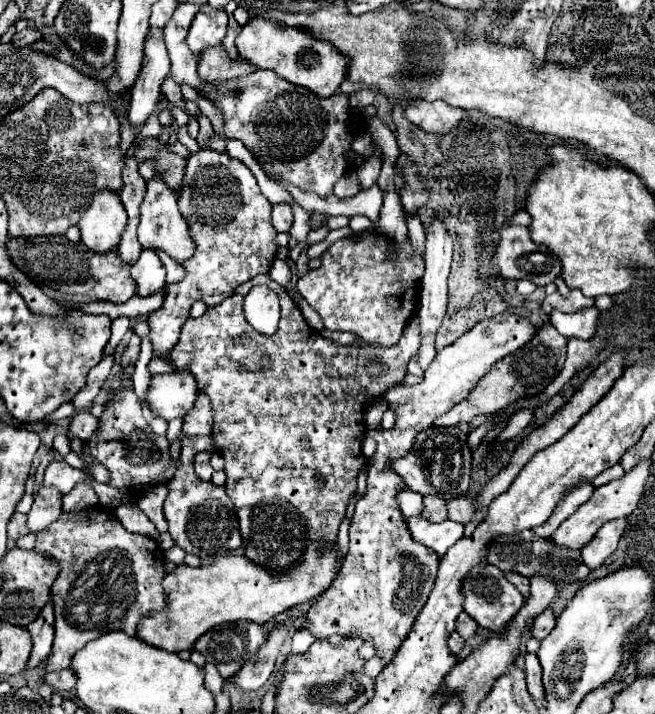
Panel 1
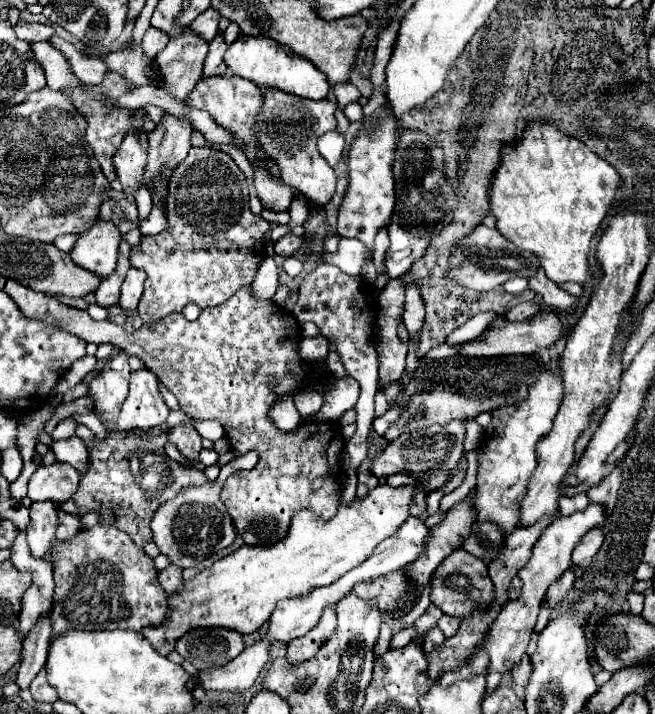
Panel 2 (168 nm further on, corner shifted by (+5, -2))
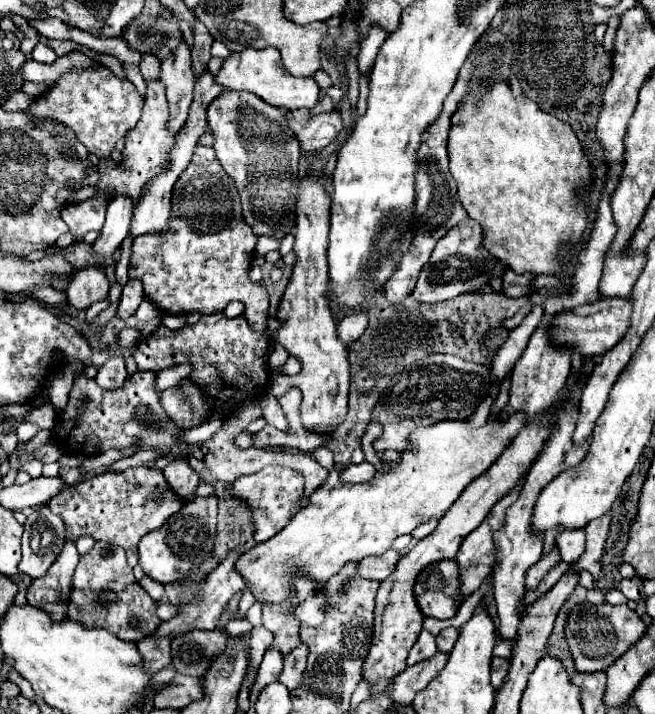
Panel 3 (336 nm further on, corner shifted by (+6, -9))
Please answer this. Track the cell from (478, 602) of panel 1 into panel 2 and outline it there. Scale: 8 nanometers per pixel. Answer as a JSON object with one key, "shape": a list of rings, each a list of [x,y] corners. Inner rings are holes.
{"shape":[[[456,548],[434,572],[432,576],[432,594],[430,600],[448,616],[468,618],[478,610],[486,610],[494,602],[494,584],[488,576],[488,566],[468,554],[462,548]]]}

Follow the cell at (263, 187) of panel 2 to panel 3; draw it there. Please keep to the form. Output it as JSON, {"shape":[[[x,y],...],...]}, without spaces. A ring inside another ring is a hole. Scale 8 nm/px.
{"shape":[[[223,91],[207,109],[207,123],[215,135],[215,153],[223,171],[235,181],[243,205],[243,219],[253,233],[281,241],[295,231],[297,165],[301,147],[285,111],[271,107],[257,95]]]}

